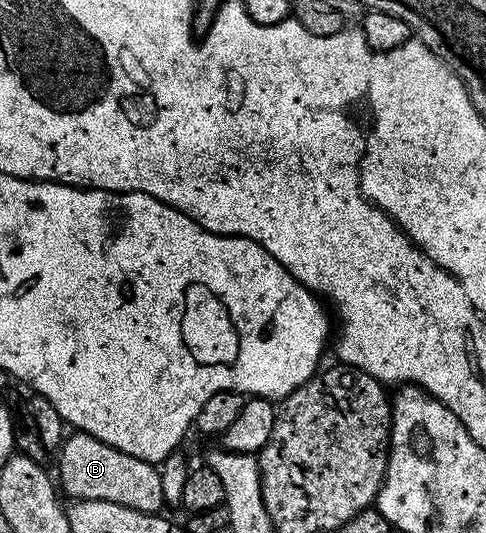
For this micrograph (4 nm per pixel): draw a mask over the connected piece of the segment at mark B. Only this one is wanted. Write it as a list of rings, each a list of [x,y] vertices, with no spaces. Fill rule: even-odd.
[[[85,431],[69,434],[59,448],[58,454],[58,483],[63,494],[69,495],[69,500],[114,501],[118,505],[126,505],[139,511],[156,513],[161,510],[160,506],[164,503],[164,479],[156,472],[159,470],[153,464],[138,457],[130,457],[130,453],[122,453],[90,437]]]

